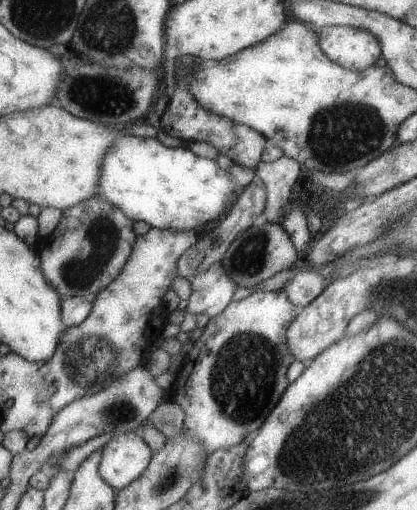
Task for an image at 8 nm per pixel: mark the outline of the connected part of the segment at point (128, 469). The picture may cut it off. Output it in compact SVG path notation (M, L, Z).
M135 432L117 433L102 448L99 475L108 486L122 490L143 475L152 454L142 436Z

